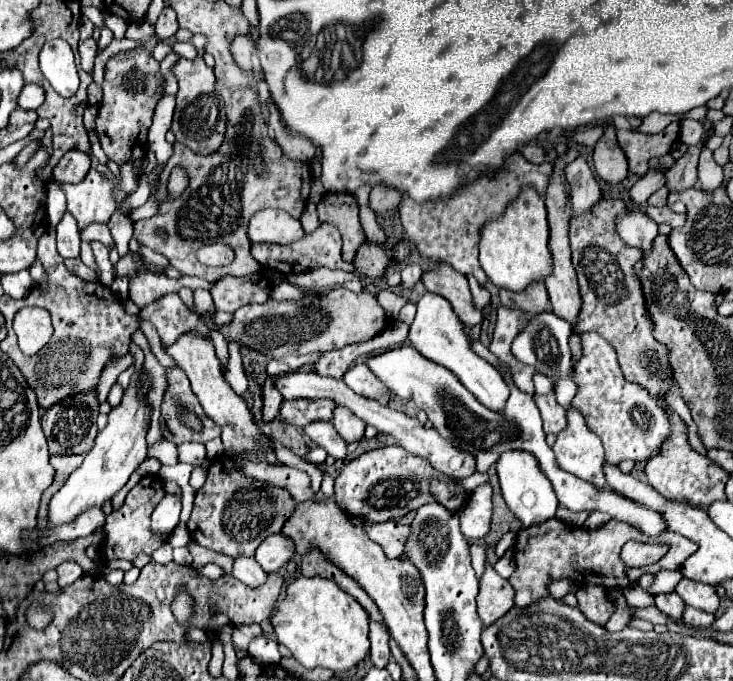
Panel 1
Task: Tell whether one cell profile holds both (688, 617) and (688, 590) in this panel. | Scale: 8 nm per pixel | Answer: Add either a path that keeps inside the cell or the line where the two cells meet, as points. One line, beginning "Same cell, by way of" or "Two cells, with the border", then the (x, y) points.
Two cells, with the border (686, 606), (694, 607), (695, 609), (700, 609), (705, 613), (715, 614)

